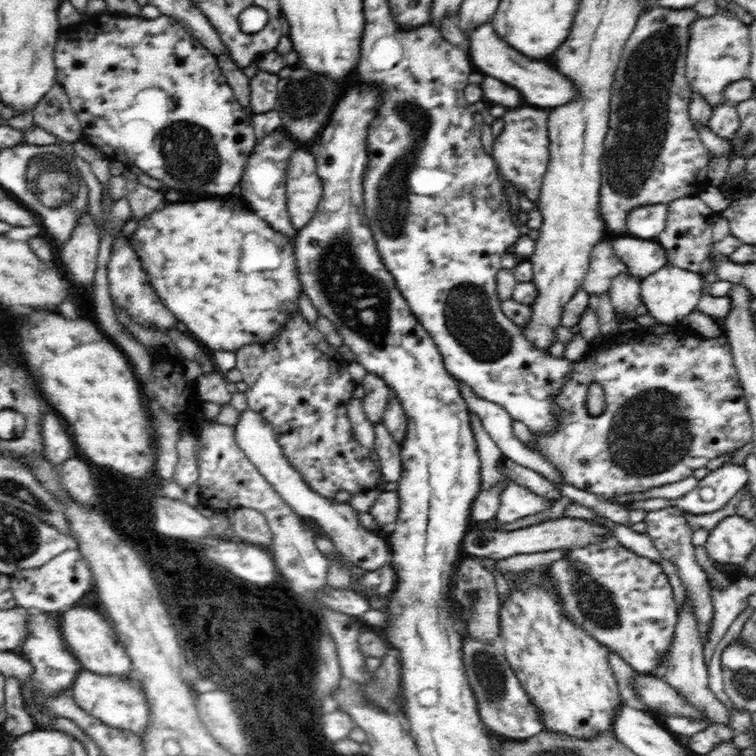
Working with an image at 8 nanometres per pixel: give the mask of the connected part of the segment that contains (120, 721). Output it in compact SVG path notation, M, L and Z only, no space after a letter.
M82 672L74 679L74 684L71 684L68 693L82 710L104 724L122 730L130 730L143 738L149 723L150 709L139 682L133 677L118 678L117 676Z

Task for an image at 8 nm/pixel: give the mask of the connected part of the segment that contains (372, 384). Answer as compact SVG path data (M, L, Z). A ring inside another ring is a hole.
M367 372L361 382L365 395L361 398L367 420L372 425L383 422L383 414L388 401L395 396L395 392L376 374Z

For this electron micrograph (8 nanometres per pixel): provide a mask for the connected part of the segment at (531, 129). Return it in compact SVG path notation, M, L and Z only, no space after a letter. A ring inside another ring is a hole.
M524 106L507 112L504 127L494 139L491 157L495 160L502 177L513 183L531 201L537 202L543 178L549 163L549 138L547 129L548 109Z

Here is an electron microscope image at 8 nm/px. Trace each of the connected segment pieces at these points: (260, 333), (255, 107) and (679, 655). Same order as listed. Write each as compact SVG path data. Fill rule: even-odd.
M234 196L234 212L232 212L232 202L230 200L226 200L226 202L222 202L222 200L202 200L202 202L188 202L188 204L170 204L170 206L162 208L162 210L158 210L158 212L152 212L152 214L140 218L138 220L138 228L132 234L132 238L129 237L129 240L132 240L132 248L138 254L138 258L142 260L142 268L148 274L148 282L152 284L152 288L156 290L156 294L160 296L160 300L164 302L164 306L180 322L184 322L188 326L188 330L192 332L192 336L196 340L200 340L202 344L206 344L212 350L238 350L238 348L242 348L246 344L252 344L252 342L272 340L274 336L270 336L270 334L278 334L278 330L286 322L284 316L288 316L290 312L296 310L296 300L298 300L300 292L303 292L300 280L298 280L298 272L296 272L294 238L287 238L281 232L274 232L254 212L250 212L250 234L248 234L248 210L246 210L246 202L240 200L240 198L236 198L236 196Z
M258 70L250 80L250 106L255 114L264 114L275 109L278 94L279 77L277 74L268 74Z
M686 597L686 601L678 611L678 620L674 630L674 636L671 642L671 649L668 655L668 666L665 672L665 681L689 702L697 710L701 710L708 719L714 723L720 723L729 726L729 712L726 706L716 698L712 690L708 687L708 669L704 661L704 644L697 627L696 617L693 615L693 604Z

